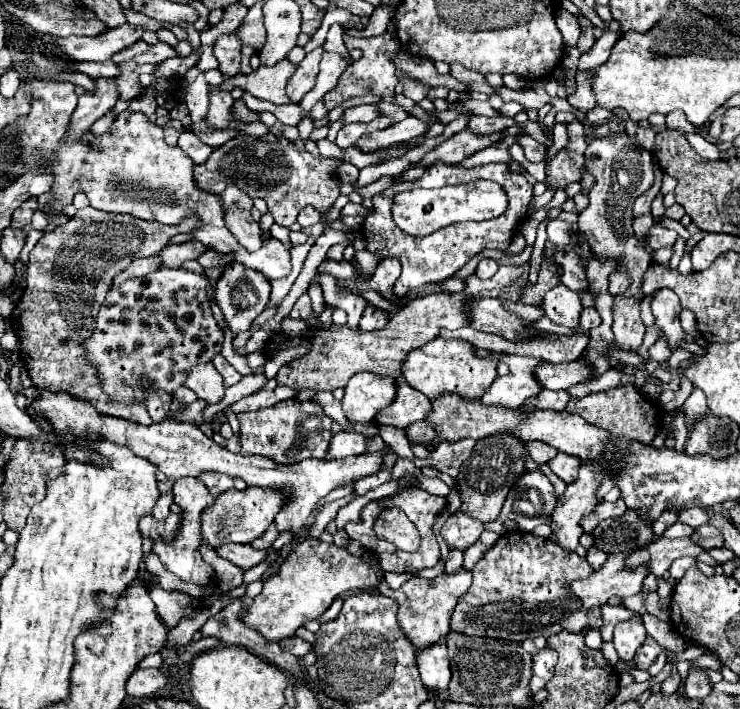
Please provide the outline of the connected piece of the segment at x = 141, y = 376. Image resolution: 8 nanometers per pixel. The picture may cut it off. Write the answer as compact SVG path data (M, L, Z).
M182 267L157 270L154 273L168 273L168 279L163 279L166 286L162 286L162 282L158 280L152 280L150 276L140 284L128 280L118 290L110 290L106 302L98 312L96 330L82 344L86 360L96 368L102 390L108 392L112 400L124 404L134 404L134 402L144 404L148 394L146 388L156 388L172 394L176 388L184 386L188 372L196 364L212 362L212 358L220 354L224 342L224 332L220 330L220 326L212 316L210 302L206 298L206 285L199 275Z

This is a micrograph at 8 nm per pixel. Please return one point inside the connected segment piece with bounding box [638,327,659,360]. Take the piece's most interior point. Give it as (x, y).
(652, 334)

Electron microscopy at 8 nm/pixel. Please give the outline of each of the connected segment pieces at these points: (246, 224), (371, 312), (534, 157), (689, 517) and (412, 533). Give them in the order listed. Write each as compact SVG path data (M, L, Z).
M230 208L224 214L224 222L228 224L230 232L238 238L238 242L246 248L246 250L258 250L262 246L262 238L260 238L260 226L258 222L250 216L250 212L238 210L238 208Z
M368 302L366 310L362 314L362 320L360 320L360 328L362 330L376 330L376 328L384 328L386 324L388 324L388 314Z
M518 134L518 144L524 148L524 154L530 162L542 162L546 156L546 146L536 142L534 138L530 138L528 134Z
M688 508L688 510L678 512L678 522L684 522L692 528L698 528L698 526L708 522L708 514L704 508Z
M398 508L382 512L374 524L374 532L378 538L392 542L396 548L406 552L414 552L420 546L420 534L416 532L416 526Z

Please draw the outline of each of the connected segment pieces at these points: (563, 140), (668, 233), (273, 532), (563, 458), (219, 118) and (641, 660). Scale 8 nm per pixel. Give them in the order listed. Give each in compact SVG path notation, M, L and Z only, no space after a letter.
M556 123L553 127L553 145L547 151L547 157L555 156L562 148L565 148L568 143L568 132L566 125Z
M654 224L648 232L648 246L655 252L661 247L672 247L676 242L678 234L672 230L664 230L660 224Z
M272 524L260 538L256 538L250 546L252 546L252 548L258 548L258 550L268 550L276 538L278 538L278 530L276 530L276 526Z
M562 452L548 462L548 466L552 468L552 472L558 474L566 484L570 484L572 480L576 480L580 464L582 464L582 460L578 456L568 456L568 454L562 454Z
M208 84L208 96L210 96L210 112L206 116L206 121L214 128L228 128L232 126L230 118L230 106L232 106L232 96L224 92L220 86Z
M647 636L644 644L640 646L640 650L634 656L636 668L650 668L656 662L656 658L658 658L660 652L662 652L662 646L652 636Z

